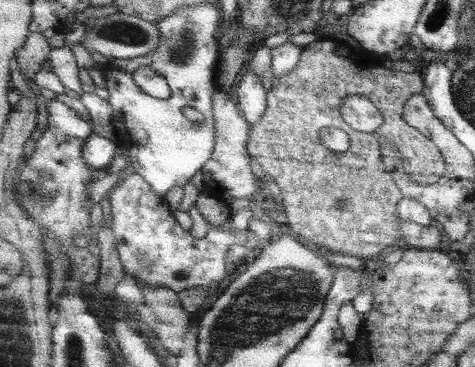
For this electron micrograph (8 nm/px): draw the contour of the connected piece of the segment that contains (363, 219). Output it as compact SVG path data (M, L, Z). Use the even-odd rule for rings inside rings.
M321 37L304 46L296 68L286 76L274 79L272 91L267 93L267 107L263 117L255 122L249 132L247 151L261 165L266 175L272 176L280 188L284 205L284 226L289 227L299 239L328 253L348 255L363 261L382 258L392 248L402 244L400 231L402 220L398 216L402 198L393 174L386 172L382 162L382 140L393 142L400 153L403 169L414 182L430 185L438 182L447 172L447 162L435 142L410 126L404 118L405 105L414 95L423 94L424 79L418 73L389 71L383 67L366 66L365 53L358 52L346 42L331 37ZM347 96L365 96L380 109L384 124L372 134L358 132L344 120L341 106ZM324 129L345 130L351 138L350 148L343 153L326 148L323 143Z

